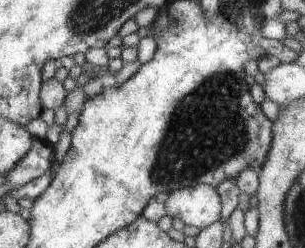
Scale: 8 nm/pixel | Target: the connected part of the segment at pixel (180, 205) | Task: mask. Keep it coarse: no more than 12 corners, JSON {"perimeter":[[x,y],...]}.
{"perimeter":[[207,184],[178,189],[166,215],[200,231],[222,218]]}

